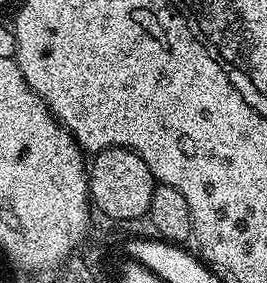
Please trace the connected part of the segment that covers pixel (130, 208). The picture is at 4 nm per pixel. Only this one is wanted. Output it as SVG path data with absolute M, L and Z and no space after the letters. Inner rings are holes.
M105 149L93 154L88 165L88 197L103 218L114 223L145 218L150 212L156 182L148 163L130 149Z

